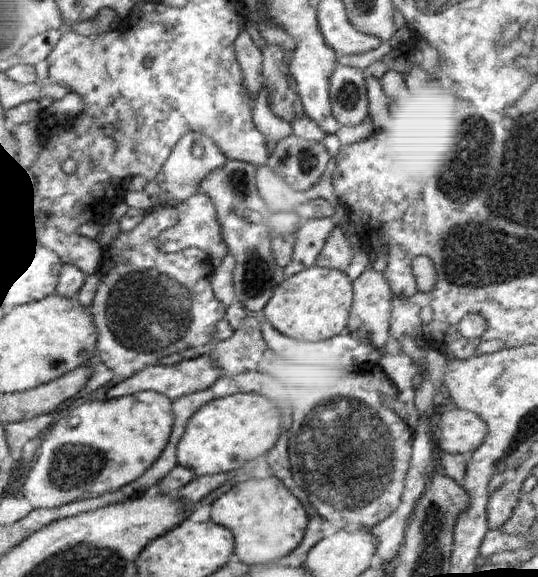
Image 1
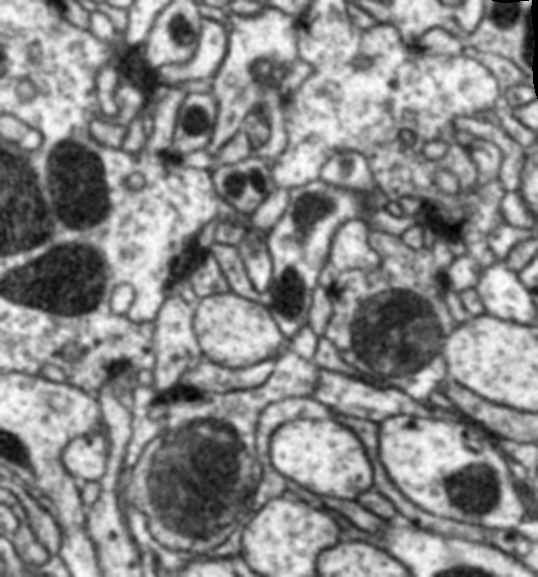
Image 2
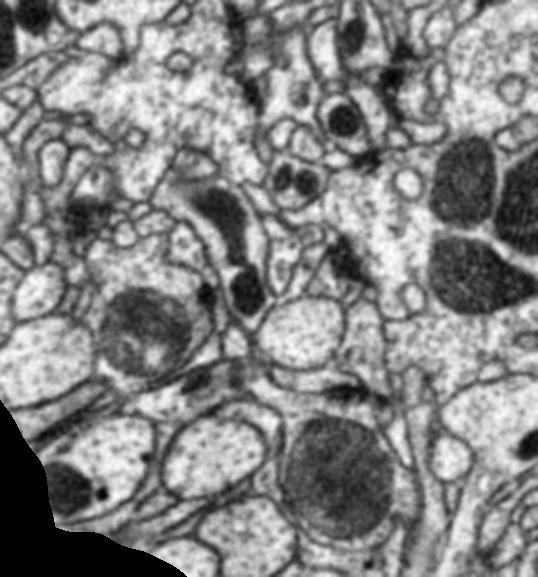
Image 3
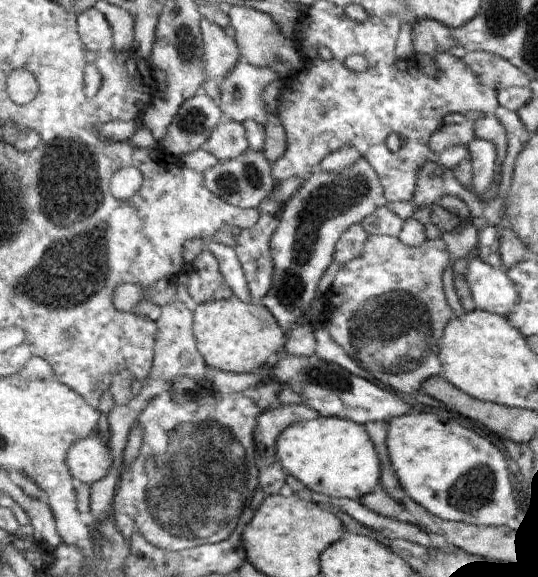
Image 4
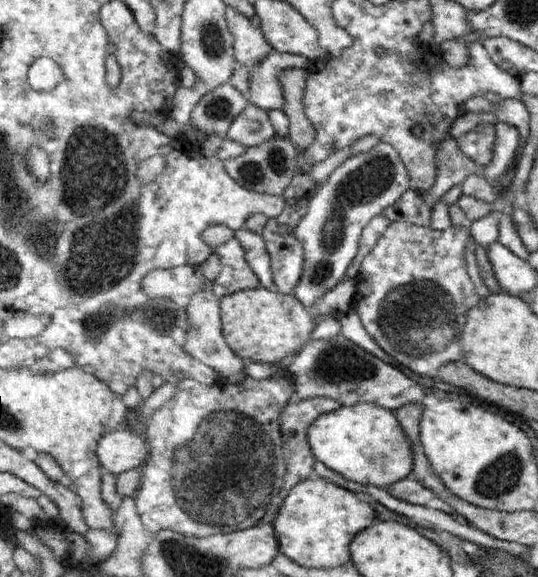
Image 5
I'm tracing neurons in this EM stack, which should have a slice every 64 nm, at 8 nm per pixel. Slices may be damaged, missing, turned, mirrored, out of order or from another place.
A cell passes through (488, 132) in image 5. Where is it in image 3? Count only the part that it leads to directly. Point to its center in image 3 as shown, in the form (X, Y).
(205, 109)

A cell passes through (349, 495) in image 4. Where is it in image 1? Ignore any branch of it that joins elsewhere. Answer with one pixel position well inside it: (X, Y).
(234, 429)

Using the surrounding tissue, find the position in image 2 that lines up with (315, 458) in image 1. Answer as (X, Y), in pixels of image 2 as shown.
(232, 483)

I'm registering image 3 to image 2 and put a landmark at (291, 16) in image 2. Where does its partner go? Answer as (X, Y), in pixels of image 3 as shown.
(246, 16)

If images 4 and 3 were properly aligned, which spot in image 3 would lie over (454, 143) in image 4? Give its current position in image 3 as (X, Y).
(83, 143)

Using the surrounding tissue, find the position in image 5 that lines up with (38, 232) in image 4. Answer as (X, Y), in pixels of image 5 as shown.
(65, 222)

